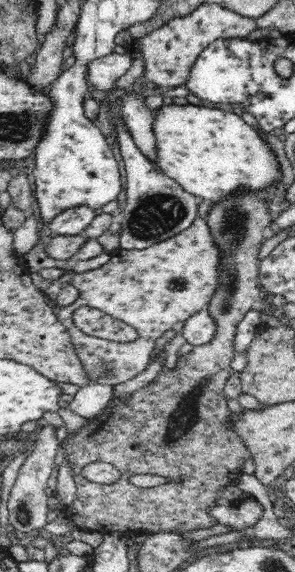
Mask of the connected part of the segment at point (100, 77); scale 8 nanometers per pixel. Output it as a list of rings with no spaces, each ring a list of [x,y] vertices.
[[[115,52],[107,54],[87,64],[88,79],[99,92],[106,93],[113,90],[113,84],[129,70],[132,59],[129,54]]]

